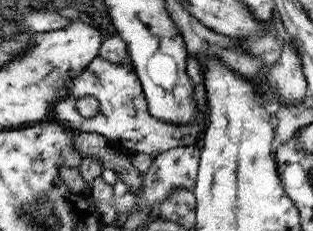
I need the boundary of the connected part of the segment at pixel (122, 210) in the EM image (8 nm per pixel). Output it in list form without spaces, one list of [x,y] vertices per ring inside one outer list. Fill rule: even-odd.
[[[201,144],[178,147],[172,149],[167,153],[159,156],[156,160],[153,159],[153,164],[149,169],[142,173],[143,182],[139,189],[129,189],[126,195],[120,197],[114,197],[113,206],[115,206],[116,214],[131,214],[132,211],[141,209],[151,209],[153,204],[159,204],[163,202],[167,196],[175,193],[175,190],[179,188],[185,188],[185,190],[192,191],[195,188],[196,178],[198,175],[198,167],[201,161]]]

